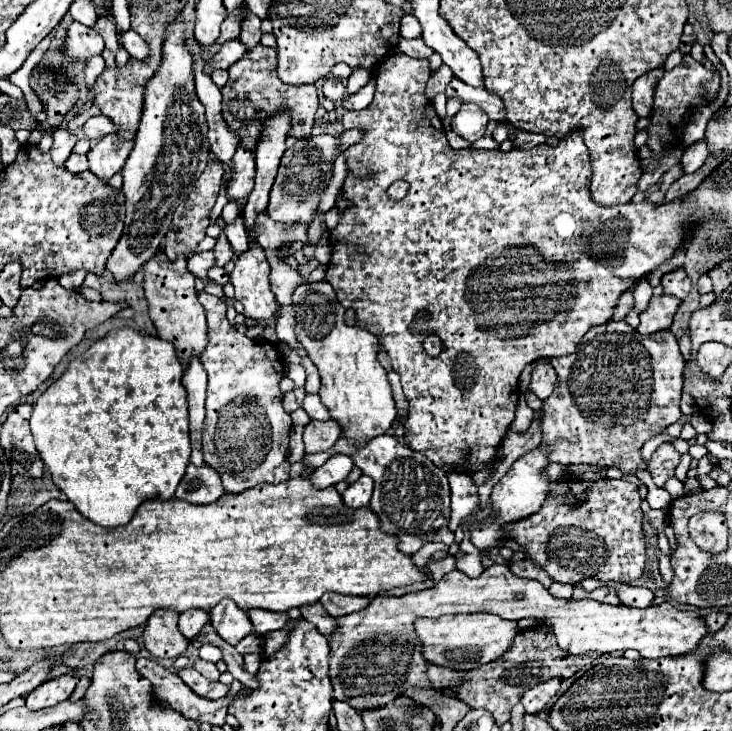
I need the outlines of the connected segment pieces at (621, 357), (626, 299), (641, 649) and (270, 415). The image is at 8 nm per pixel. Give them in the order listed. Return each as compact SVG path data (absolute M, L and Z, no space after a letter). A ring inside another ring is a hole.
M608 321L604 325L592 327L582 341L576 345L576 351L564 357L554 357L552 367L558 373L558 383L554 393L542 401L542 443L540 447L548 449L548 461L572 465L588 463L600 467L620 467L626 473L636 473L638 467L646 467L640 457L640 447L650 437L664 431L664 427L676 423L680 413L680 393L682 393L682 371L684 357L678 349L678 339L670 329L658 331L654 335L630 335L620 337L620 323Z
M628 289L628 293L622 293L622 297L620 297L618 305L616 305L616 311L614 311L614 317L612 319L622 321L624 315L632 309L632 305L634 305L634 297L632 297L632 289Z
M492 565L484 569L484 573L476 579L470 579L466 573L456 569L444 575L430 589L408 593L402 597L390 597L382 593L376 595L364 611L350 613L338 619L338 633L328 639L332 647L330 679L334 687L334 699L346 701L354 709L364 711L394 701L408 687L430 687L424 675L428 663L426 659L422 659L420 641L412 627L414 619L476 611L494 613L510 621L534 617L538 623L546 623L552 629L558 645L568 653L612 653L636 649L644 659L658 659L692 651L708 633L696 611L678 609L668 601L650 605L646 609L634 609L592 599L558 599L550 595L550 591L542 587L542 583L512 575L506 565Z
M198 295L208 315L208 345L200 357L208 373L208 395L206 395L206 421L202 431L202 453L206 465L220 473L226 493L240 493L260 483L280 483L290 477L290 463L286 459L292 419L282 407L282 391L278 387L284 377L284 363L276 347L264 339L248 339L246 335L232 329L226 317L226 305L210 295Z

